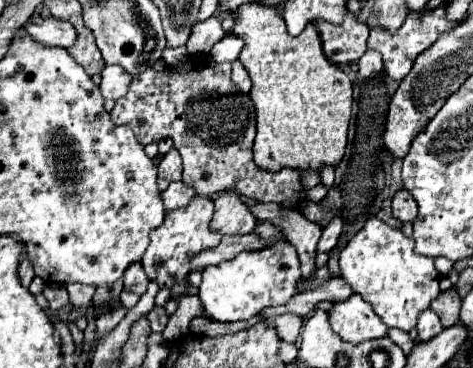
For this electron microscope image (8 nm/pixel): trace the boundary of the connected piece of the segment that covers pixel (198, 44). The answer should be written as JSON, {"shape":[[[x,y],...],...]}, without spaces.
{"shape":[[[216,15],[208,17],[206,21],[198,21],[194,27],[192,27],[192,35],[186,43],[186,49],[192,53],[192,55],[206,55],[212,45],[216,41],[220,41],[224,37],[224,29],[220,25],[220,19]]]}

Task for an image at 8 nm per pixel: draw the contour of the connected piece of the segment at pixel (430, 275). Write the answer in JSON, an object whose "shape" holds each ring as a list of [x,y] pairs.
{"shape":[[[380,219],[366,221],[362,231],[340,251],[340,275],[352,285],[354,293],[372,303],[376,315],[388,325],[402,331],[412,331],[418,321],[418,313],[430,307],[438,297],[440,275],[432,257],[414,253],[414,239],[404,237],[402,231],[392,229]]]}

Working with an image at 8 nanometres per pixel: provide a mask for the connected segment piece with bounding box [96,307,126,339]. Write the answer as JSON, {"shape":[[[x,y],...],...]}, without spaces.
{"shape":[[[120,307],[120,309],[112,311],[112,313],[100,315],[100,317],[96,319],[96,337],[100,339],[100,337],[104,337],[106,333],[110,333],[110,331],[124,319],[124,315],[126,315],[126,309],[124,309],[124,307]]]}

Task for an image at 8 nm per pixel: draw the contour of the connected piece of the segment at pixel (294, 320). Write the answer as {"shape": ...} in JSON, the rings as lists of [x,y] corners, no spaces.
{"shape":[[[282,315],[282,317],[260,317],[258,321],[264,321],[268,325],[274,325],[276,333],[284,341],[296,341],[300,329],[302,329],[302,319],[296,315]]]}

